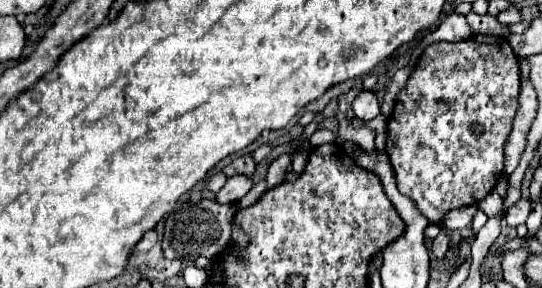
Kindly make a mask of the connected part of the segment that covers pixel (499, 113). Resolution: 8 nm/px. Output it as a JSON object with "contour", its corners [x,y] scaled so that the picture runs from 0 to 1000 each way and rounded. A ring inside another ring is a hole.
{"contour":[[[873,125],[873,132],[854,139],[854,146],[806,146],[806,153],[795,153],[792,167],[780,174],[766,243],[758,250],[755,278],[747,285],[747,299],[732,326],[732,354],[729,354],[729,375],[725,375],[721,403],[714,410],[710,528],[721,556],[725,590],[729,590],[729,625],[732,625],[736,667],[762,688],[762,701],[769,708],[777,743],[784,743],[784,757],[810,778],[828,729],[865,715],[865,708],[880,708],[884,694],[891,694],[910,660],[910,646],[917,639],[917,625],[924,618],[924,597],[928,597],[928,507],[932,507],[932,479],[943,458],[943,431],[946,431],[946,410],[950,410],[950,389],[954,389],[954,333],[958,333],[958,215],[954,215],[954,194],[943,174],[935,132],[899,125],[899,146],[891,146],[887,125]],[[876,424],[884,424],[895,444],[887,479],[876,479],[873,458],[869,458],[869,438]]]}

